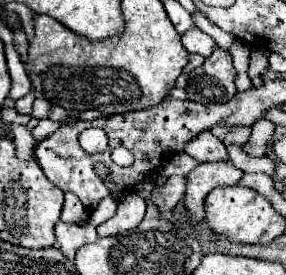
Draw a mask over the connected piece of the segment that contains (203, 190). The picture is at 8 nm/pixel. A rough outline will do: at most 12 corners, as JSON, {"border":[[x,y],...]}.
{"border":[[230,161],[200,163],[186,175],[184,209],[192,225],[204,219],[204,199],[236,185],[244,173]]}

